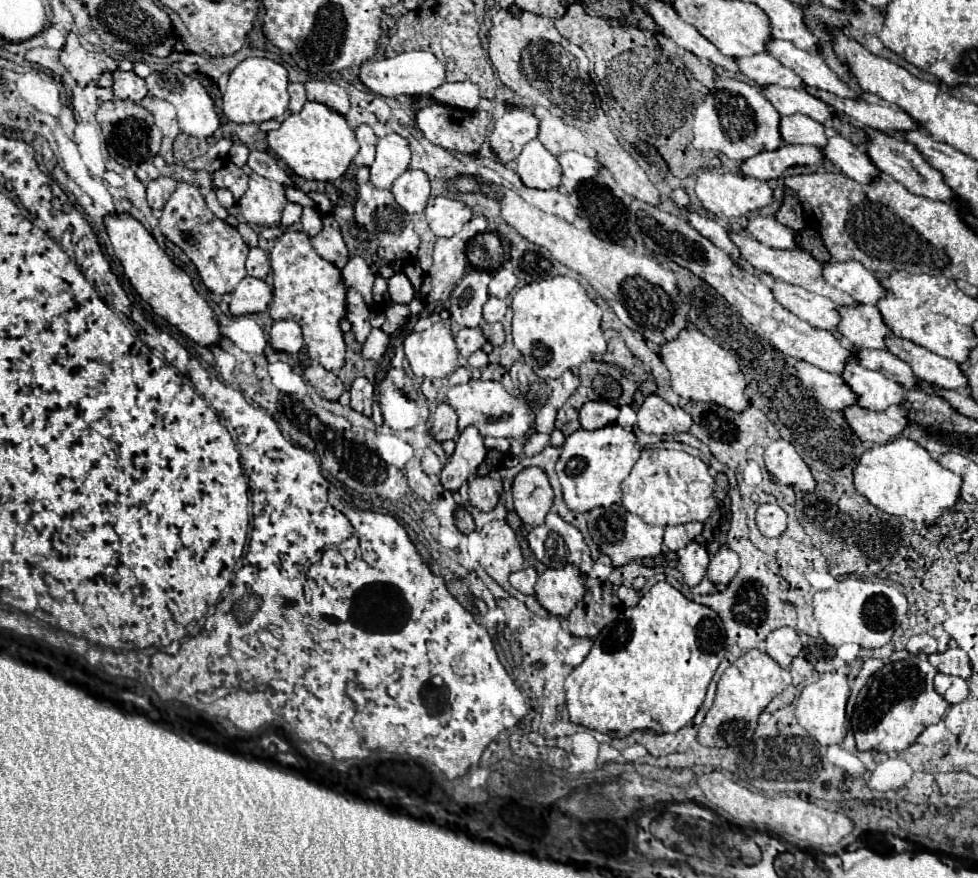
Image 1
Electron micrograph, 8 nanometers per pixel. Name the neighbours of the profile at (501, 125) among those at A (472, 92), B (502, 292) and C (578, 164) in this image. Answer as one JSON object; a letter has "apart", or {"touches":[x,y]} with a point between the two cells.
{"A":"apart","B":"apart","C":"apart"}

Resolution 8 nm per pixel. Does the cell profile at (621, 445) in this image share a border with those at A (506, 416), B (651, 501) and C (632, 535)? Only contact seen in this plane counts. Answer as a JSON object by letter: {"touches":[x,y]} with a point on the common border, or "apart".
{"A":"apart","B":{"touches":[624,479]},"C":{"touches":[602,507]}}

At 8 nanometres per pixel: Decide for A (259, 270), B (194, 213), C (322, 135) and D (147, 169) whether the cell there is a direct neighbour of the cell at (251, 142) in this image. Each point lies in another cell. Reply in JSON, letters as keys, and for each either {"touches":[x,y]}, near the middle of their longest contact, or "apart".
{"A":"apart","B":"apart","C":{"touches":[267,142]},"D":"apart"}

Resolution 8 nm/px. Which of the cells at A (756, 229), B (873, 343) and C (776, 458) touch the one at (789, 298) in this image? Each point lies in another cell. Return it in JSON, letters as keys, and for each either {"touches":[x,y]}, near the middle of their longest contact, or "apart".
{"A":"apart","B":{"touches":[839,323]},"C":"apart"}

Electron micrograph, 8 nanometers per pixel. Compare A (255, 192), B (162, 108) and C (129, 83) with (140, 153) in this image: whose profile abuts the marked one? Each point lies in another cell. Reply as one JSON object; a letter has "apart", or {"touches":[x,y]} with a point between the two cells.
{"A":"apart","B":{"touches":[155,124]},"C":{"touches":[126,99]}}

